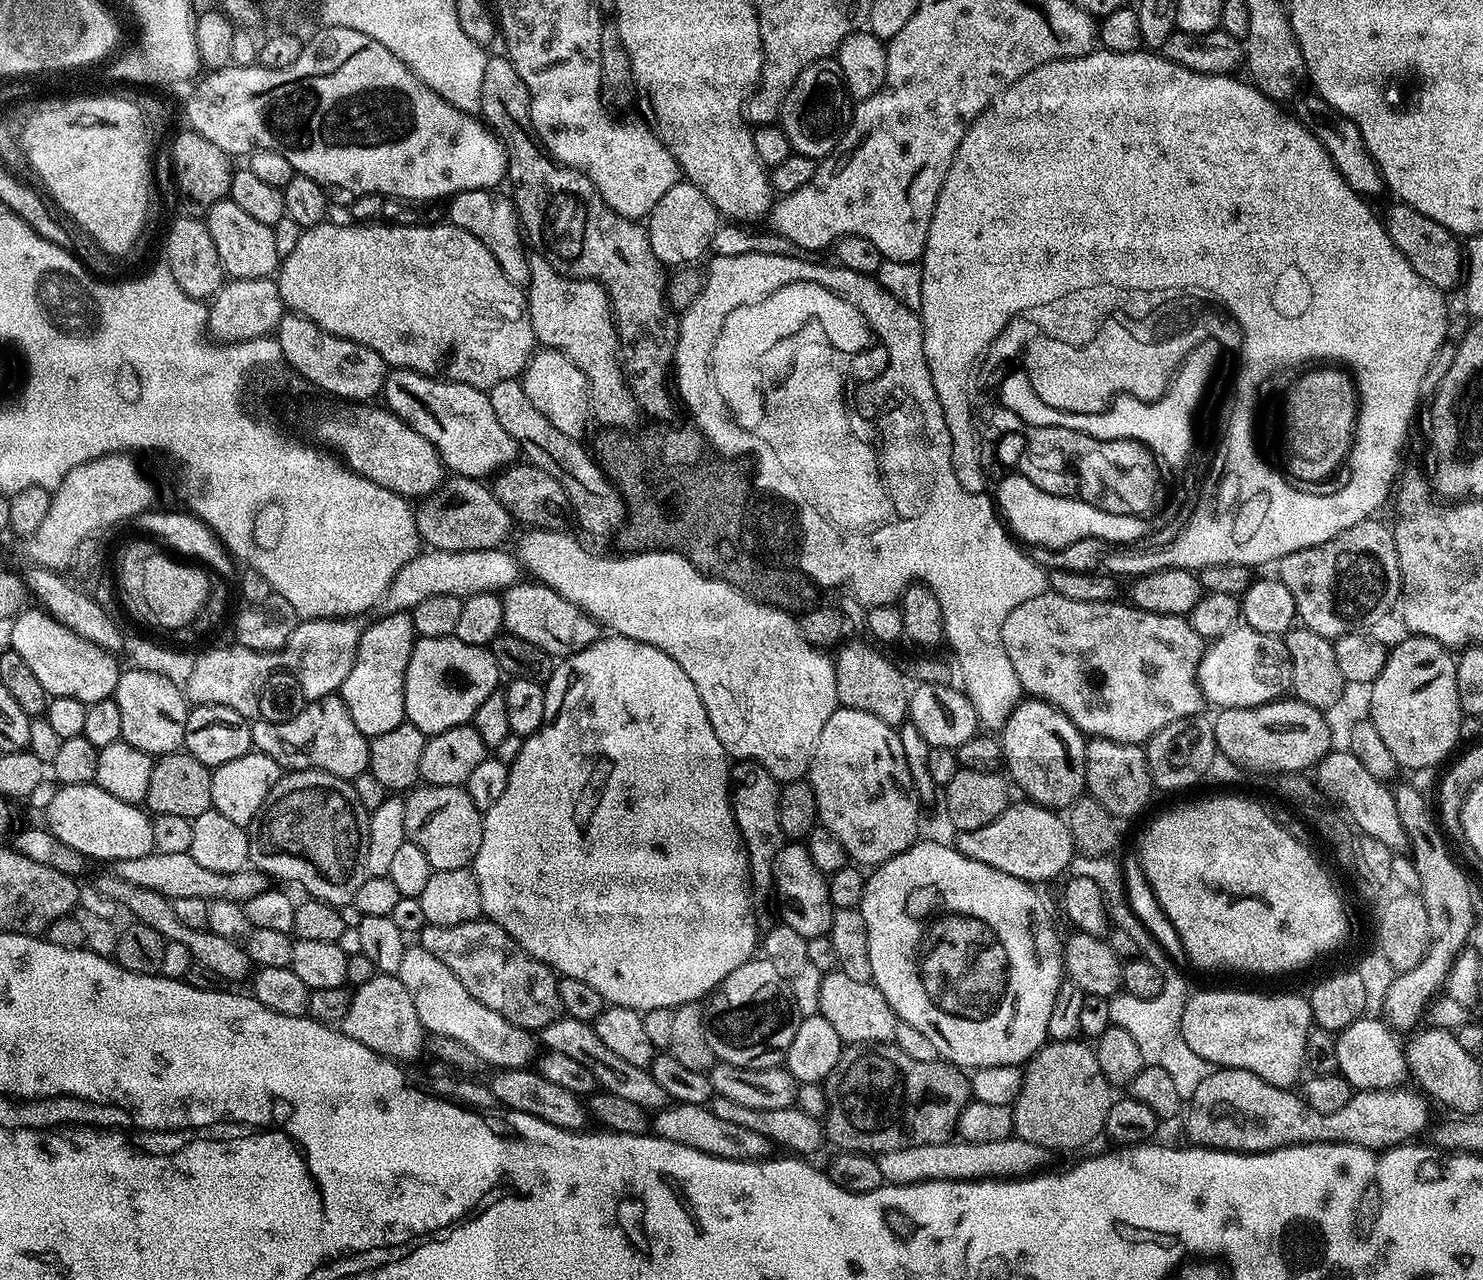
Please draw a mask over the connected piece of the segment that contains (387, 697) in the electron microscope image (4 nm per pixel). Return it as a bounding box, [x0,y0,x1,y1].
[338,610,418,738]

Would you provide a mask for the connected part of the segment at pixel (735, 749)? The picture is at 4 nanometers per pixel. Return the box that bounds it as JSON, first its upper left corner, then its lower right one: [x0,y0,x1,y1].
[519,530,838,782]

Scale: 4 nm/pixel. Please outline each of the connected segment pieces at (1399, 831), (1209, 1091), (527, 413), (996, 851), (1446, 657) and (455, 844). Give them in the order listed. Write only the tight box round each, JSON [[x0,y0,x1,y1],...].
[[1317,750,1410,854],[1184,1068,1428,1152],[487,379,626,536],[954,802,1074,886],[1367,634,1462,769],[404,784,484,872]]

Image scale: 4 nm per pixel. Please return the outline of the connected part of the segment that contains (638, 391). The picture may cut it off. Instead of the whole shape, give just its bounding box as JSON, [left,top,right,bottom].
[479,55,678,422]

